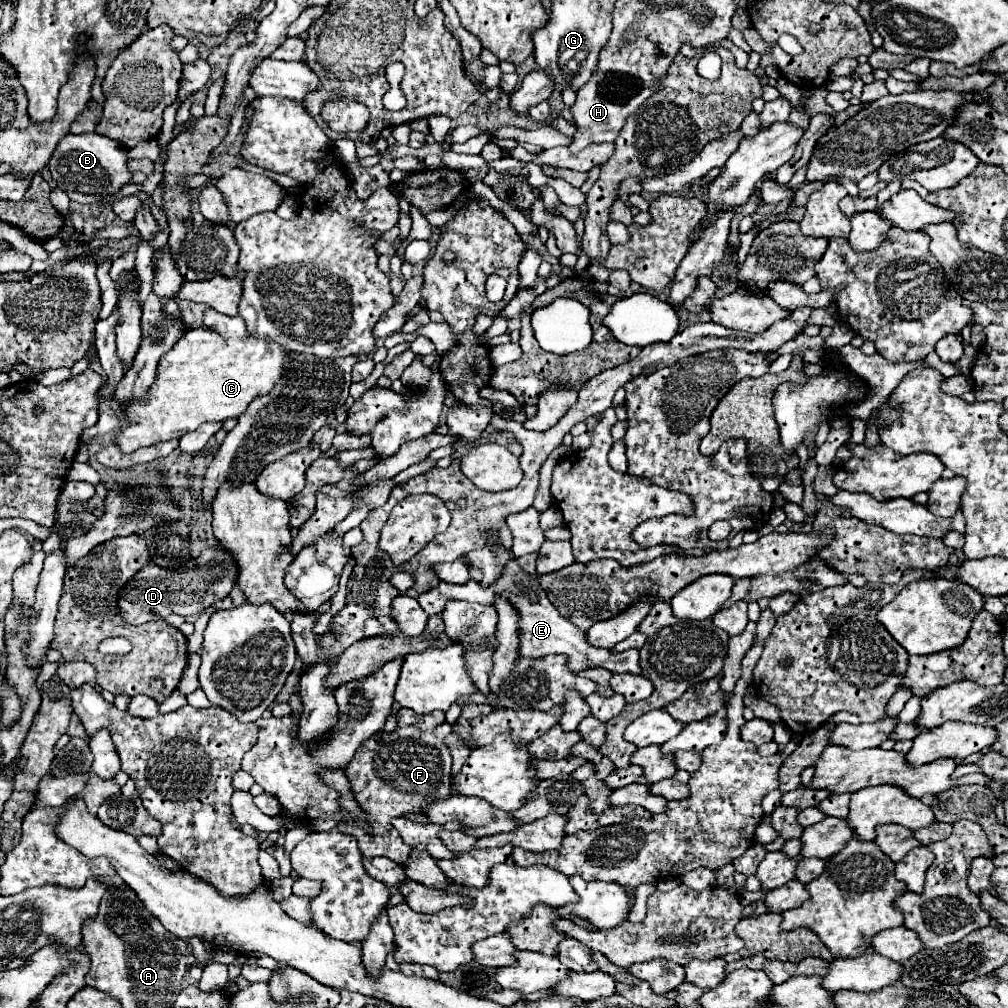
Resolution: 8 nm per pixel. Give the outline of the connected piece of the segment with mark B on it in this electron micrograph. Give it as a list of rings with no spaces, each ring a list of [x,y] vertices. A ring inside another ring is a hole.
[[[69,133],[55,149],[49,171],[57,181],[57,187],[63,189],[71,201],[77,203],[101,203],[103,199],[119,193],[125,185],[131,183],[131,169],[127,167],[127,151],[115,141],[101,137],[99,133]]]

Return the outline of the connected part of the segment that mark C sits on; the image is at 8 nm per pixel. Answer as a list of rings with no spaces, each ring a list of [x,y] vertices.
[[[207,327],[189,329],[175,343],[175,347],[161,357],[155,383],[151,385],[147,397],[127,407],[129,421],[115,437],[115,443],[123,453],[131,453],[143,445],[153,445],[167,439],[179,439],[185,433],[195,431],[201,423],[215,423],[215,421],[223,423],[229,417],[243,415],[253,399],[267,395],[275,387],[275,383],[283,377],[285,357],[287,351],[279,343],[269,343],[253,335],[247,335],[245,339],[223,339],[215,329],[207,329]]]

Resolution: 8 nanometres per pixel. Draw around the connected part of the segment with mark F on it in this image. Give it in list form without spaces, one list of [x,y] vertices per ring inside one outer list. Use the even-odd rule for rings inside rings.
[[[441,723],[431,731],[419,731],[415,727],[397,727],[391,733],[385,733],[385,731],[375,733],[371,739],[363,741],[363,745],[359,745],[359,749],[355,751],[355,757],[351,759],[351,765],[347,765],[347,769],[345,769],[345,775],[351,781],[355,801],[359,803],[361,811],[365,813],[365,821],[367,821],[371,831],[365,831],[357,821],[341,821],[337,825],[337,829],[341,833],[353,835],[359,843],[361,853],[367,859],[383,855],[383,857],[389,857],[395,863],[409,861],[409,855],[411,855],[413,847],[403,843],[399,831],[395,831],[395,827],[391,825],[391,815],[423,813],[437,799],[447,799],[447,797],[453,795],[453,791],[451,791],[451,753],[449,753],[449,747],[445,745],[445,737],[451,731],[453,731],[453,725],[449,725],[449,723]]]

